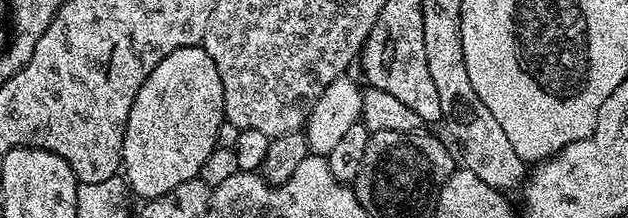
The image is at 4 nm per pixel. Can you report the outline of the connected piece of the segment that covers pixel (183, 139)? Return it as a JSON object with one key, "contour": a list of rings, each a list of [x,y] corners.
{"contour":[[[201,45],[176,48],[176,52],[164,56],[164,60],[160,60],[160,64],[156,64],[152,76],[148,76],[148,80],[144,80],[144,88],[140,88],[140,92],[136,92],[136,104],[132,104],[132,112],[128,112],[128,128],[124,132],[124,148],[122,149],[122,170],[127,187],[135,195],[138,193],[139,199],[145,200],[164,196],[164,192],[172,192],[172,188],[176,188],[176,184],[184,184],[184,180],[198,177],[200,168],[204,168],[204,160],[208,160],[208,152],[212,152],[218,145],[218,129],[225,117],[224,88],[220,80],[220,72],[216,72],[216,64],[212,64],[212,56],[208,56],[208,52],[202,49]]]}

